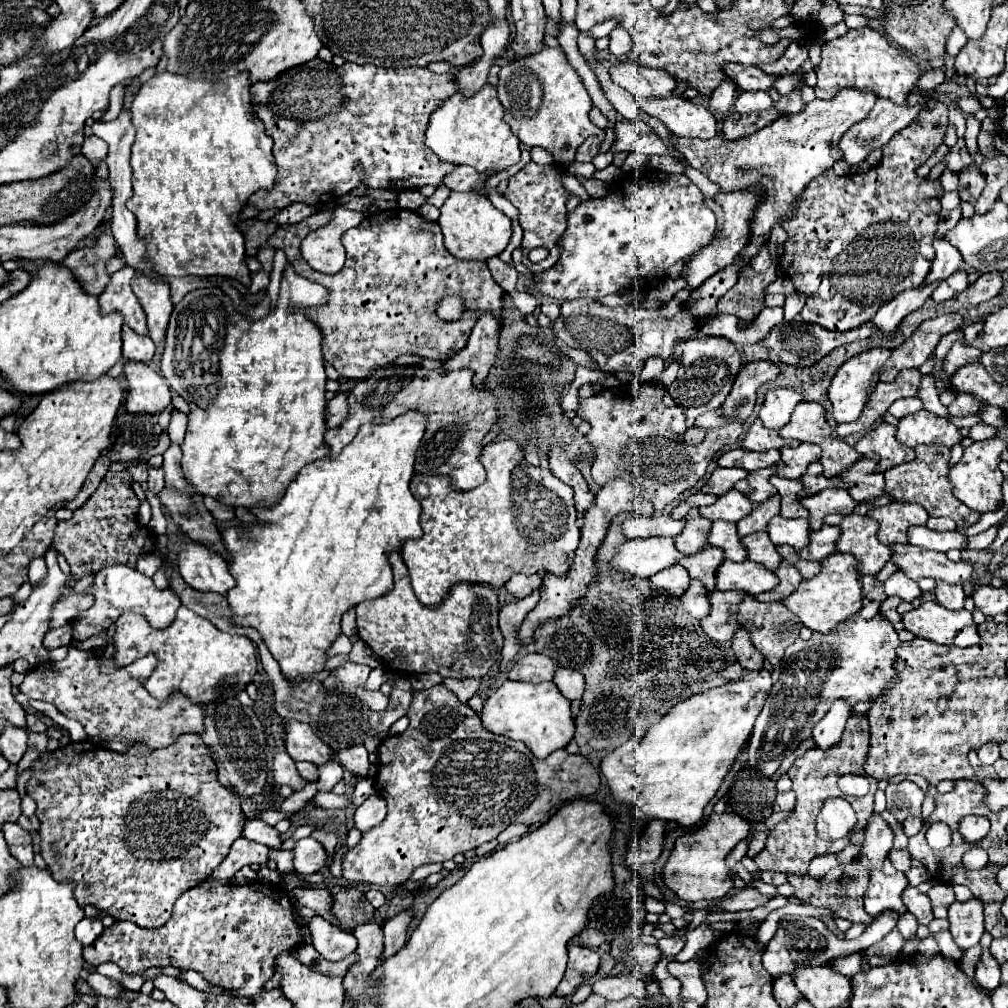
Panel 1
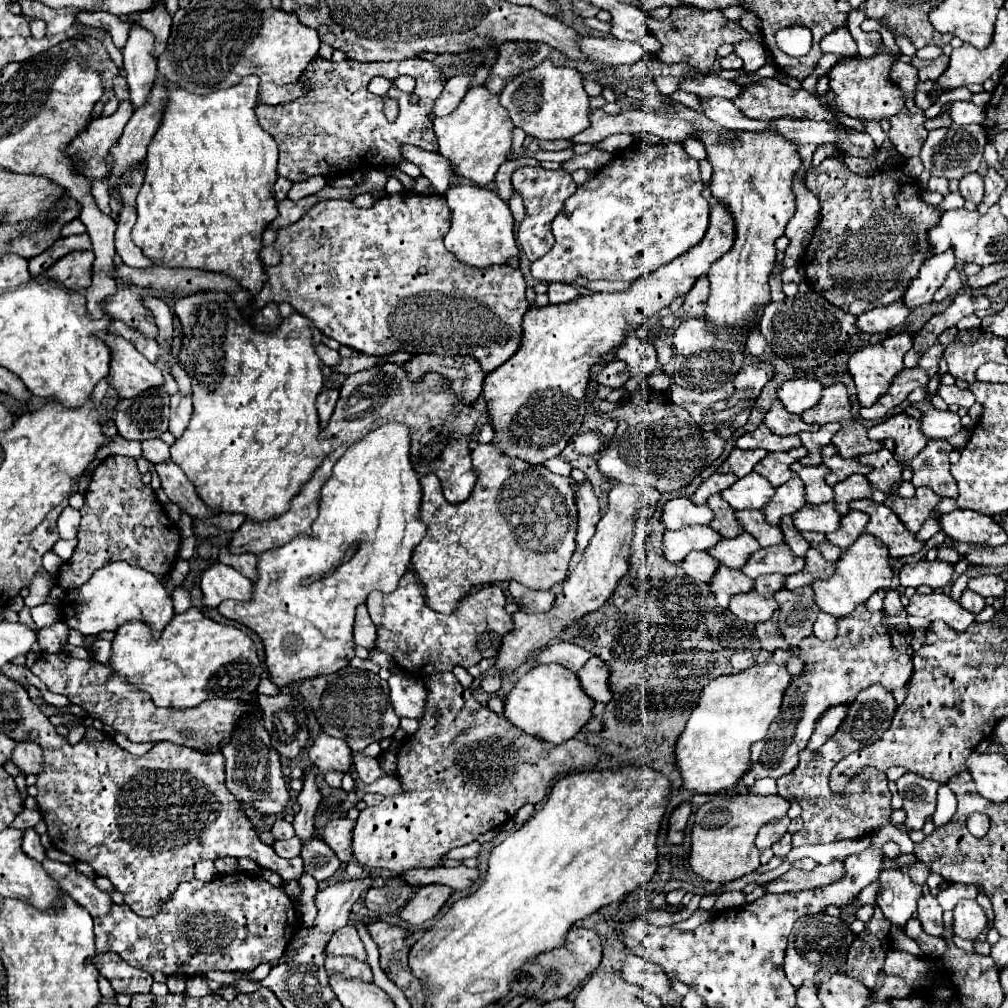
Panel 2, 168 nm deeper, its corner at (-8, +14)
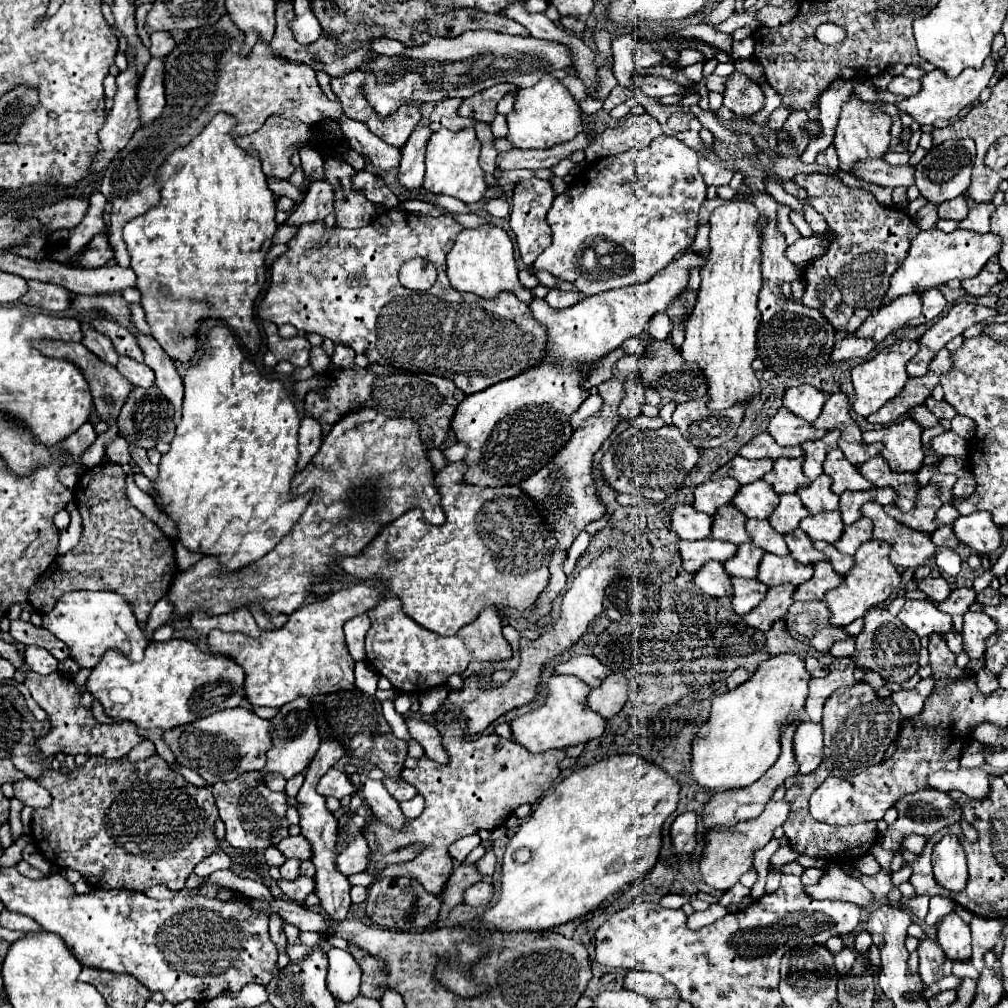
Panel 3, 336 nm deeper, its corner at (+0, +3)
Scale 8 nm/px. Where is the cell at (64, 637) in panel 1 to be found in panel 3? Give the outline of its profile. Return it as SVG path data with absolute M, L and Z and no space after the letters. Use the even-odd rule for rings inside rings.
M29 645L25 649L25 661L27 661L31 671L41 673L41 675L57 671L57 663L59 663L47 649L37 647L37 645Z

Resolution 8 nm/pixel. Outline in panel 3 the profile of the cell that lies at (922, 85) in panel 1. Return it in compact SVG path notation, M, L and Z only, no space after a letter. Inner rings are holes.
M905 75L893 77L893 81L887 85L887 91L895 93L895 95L903 95L903 97L917 95L919 89L921 89L921 81L919 79L907 79Z

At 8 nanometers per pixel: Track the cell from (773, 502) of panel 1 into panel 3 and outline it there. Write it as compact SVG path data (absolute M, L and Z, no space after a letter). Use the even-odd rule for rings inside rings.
M781 493L779 495L779 505L769 517L769 523L775 527L777 533L789 533L799 527L799 521L807 517L809 511L803 507L799 495L795 493Z

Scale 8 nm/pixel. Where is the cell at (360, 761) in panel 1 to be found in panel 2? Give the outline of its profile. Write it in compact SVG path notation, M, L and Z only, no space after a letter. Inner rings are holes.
M353 752L353 766L365 784L373 784L377 782L377 778L385 776L379 762L375 758L365 758L361 752Z

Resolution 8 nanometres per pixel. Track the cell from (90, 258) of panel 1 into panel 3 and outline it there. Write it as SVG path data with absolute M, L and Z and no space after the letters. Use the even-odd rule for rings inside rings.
M29 281L27 293L19 299L25 305L35 305L47 311L67 311L73 301L73 293L65 287L57 287L53 283Z

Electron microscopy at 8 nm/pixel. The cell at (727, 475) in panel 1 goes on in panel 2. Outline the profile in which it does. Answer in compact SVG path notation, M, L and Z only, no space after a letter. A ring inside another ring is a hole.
M733 448L729 458L719 466L717 472L733 472L737 478L743 478L749 472L753 472L755 464L761 462L767 454L769 454L767 450L739 450L739 448Z

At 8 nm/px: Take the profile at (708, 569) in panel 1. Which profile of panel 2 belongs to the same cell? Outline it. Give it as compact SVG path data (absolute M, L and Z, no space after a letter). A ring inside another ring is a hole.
M743 532L741 536L735 536L731 540L721 540L721 544L717 544L713 550L709 548L709 554L729 568L743 568L759 548L761 546L757 544L757 540Z

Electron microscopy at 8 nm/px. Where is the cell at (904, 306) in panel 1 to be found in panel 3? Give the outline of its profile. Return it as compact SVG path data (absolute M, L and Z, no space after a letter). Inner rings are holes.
M845 335L843 339L835 341L831 361L843 361L853 357L867 357L873 349L877 349L877 343L871 339L857 339L857 335Z

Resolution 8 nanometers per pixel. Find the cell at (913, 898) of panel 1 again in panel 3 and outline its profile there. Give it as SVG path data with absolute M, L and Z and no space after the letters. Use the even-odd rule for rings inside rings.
M921 939L919 943L919 975L923 979L925 985L935 983L937 979L941 979L941 967L945 963L945 953L941 951L941 947L937 947L937 943L933 939Z

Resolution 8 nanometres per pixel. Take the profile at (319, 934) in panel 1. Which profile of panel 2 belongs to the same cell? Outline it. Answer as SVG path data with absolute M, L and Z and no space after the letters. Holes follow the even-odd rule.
M345 926L339 928L333 938L327 944L327 954L329 956L353 956L357 960L367 960L367 952L365 946L357 934L357 930L353 926Z

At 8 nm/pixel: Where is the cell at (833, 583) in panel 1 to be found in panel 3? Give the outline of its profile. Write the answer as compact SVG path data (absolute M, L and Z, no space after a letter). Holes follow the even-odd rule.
M865 541L857 553L855 553L855 565L849 573L843 575L843 581L837 589L825 593L825 603L831 611L829 621L835 627L845 627L851 621L863 617L871 607L881 605L891 591L901 583L901 575L899 571L889 563L889 545L887 543L879 543L879 541Z

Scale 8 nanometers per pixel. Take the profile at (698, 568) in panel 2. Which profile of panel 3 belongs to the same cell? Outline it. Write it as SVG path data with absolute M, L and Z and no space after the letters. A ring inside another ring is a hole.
M721 561L705 563L705 567L701 567L701 571L693 575L693 583L697 589L711 597L729 597L733 593L729 585L729 575L723 569Z

